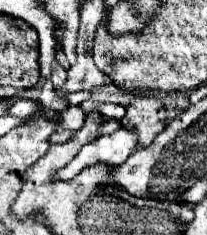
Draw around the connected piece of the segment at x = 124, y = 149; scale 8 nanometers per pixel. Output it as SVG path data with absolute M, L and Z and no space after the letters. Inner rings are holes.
M119 128L109 136L101 136L89 144L85 144L79 154L61 170L53 174L55 180L71 180L75 178L83 168L95 166L95 164L107 164L107 166L119 166L123 164L133 152L137 150L137 136L129 132L127 128Z

